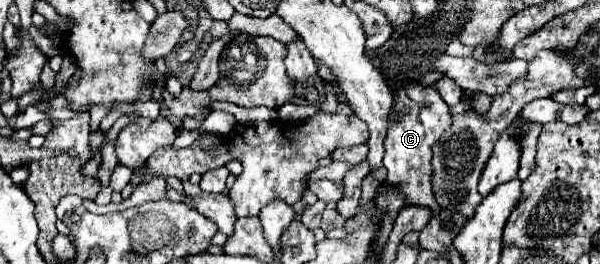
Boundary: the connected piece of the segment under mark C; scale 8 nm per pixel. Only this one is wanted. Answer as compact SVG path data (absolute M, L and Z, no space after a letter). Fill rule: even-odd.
M410 82L408 90L394 90L394 110L400 114L390 114L388 118L388 134L384 138L384 166L388 170L386 182L398 186L404 196L406 204L422 204L430 206L434 214L440 212L438 202L432 194L432 146L438 142L442 132L452 126L452 114L448 104L438 96L436 88L420 82Z

